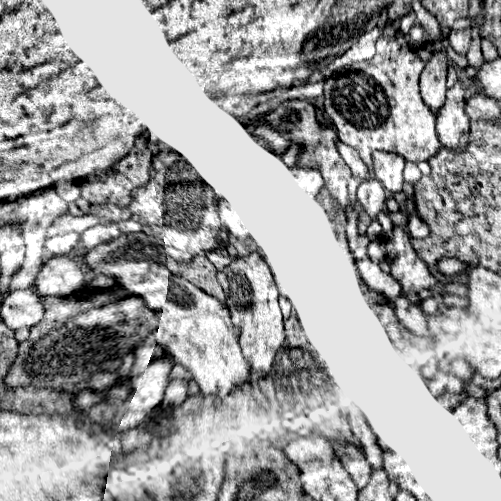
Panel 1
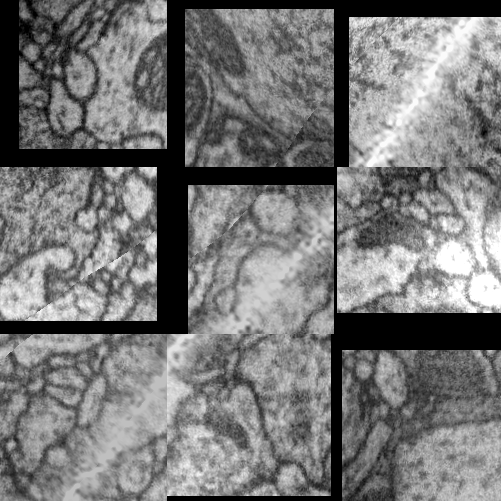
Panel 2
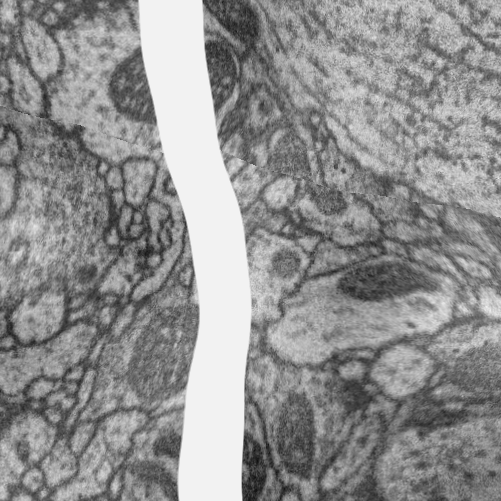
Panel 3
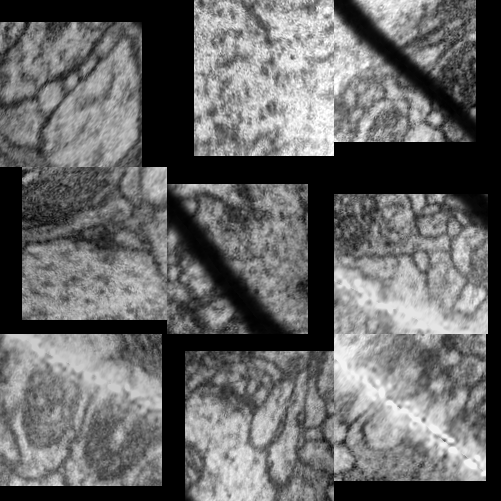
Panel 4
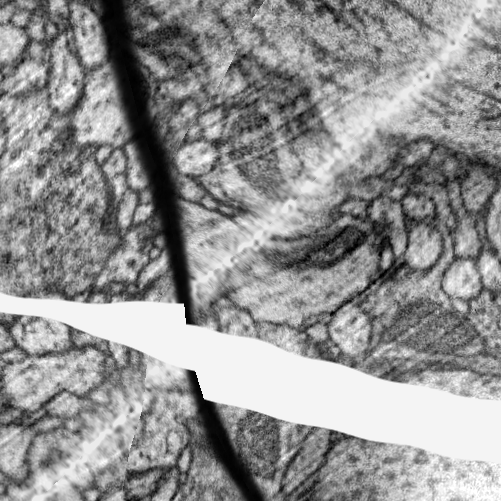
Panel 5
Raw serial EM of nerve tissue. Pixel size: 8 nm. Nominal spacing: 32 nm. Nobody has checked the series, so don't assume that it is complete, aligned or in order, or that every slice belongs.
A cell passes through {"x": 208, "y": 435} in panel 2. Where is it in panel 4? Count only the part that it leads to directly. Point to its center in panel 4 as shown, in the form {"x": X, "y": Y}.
{"x": 141, "y": 430}

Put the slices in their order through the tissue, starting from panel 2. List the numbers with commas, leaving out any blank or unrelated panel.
2, 1, 3, 5, 4

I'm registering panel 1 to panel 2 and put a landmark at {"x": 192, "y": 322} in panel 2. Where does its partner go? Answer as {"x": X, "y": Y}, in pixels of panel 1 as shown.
{"x": 370, "y": 294}

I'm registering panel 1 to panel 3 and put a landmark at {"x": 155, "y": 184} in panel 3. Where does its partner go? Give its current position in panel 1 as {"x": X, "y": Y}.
{"x": 373, "y": 168}

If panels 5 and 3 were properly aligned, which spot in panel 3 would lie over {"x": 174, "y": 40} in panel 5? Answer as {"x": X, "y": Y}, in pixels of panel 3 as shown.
{"x": 249, "y": 23}

